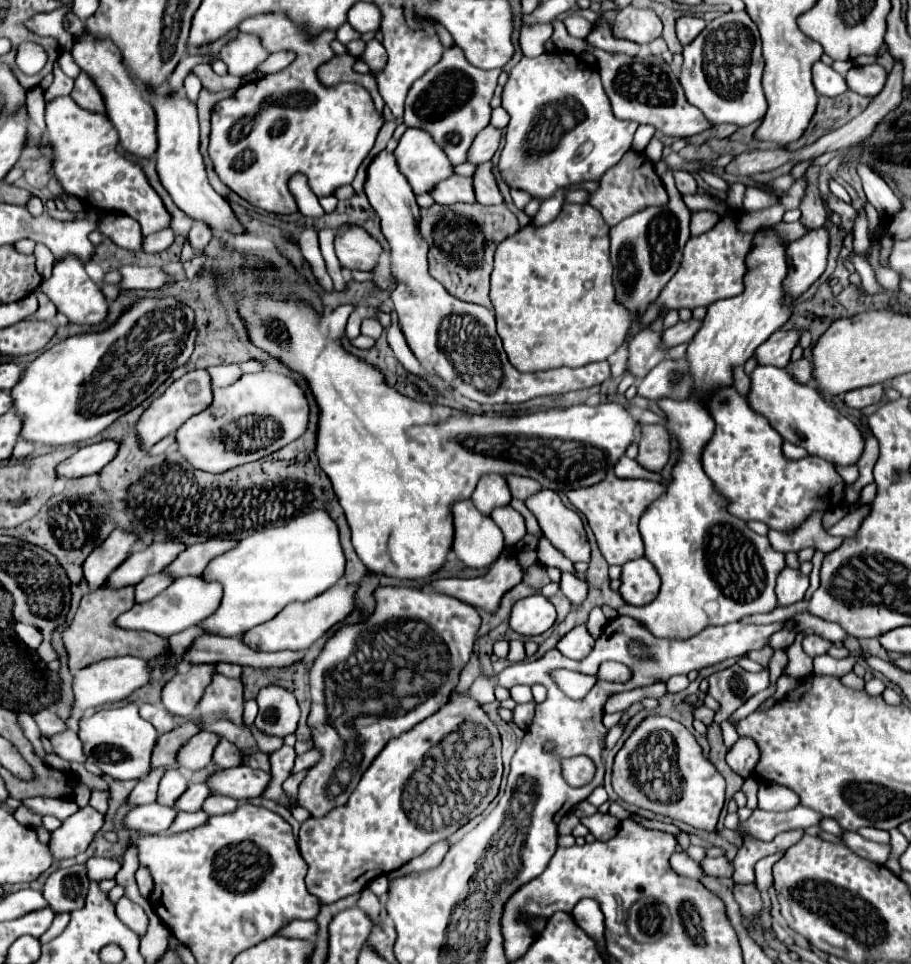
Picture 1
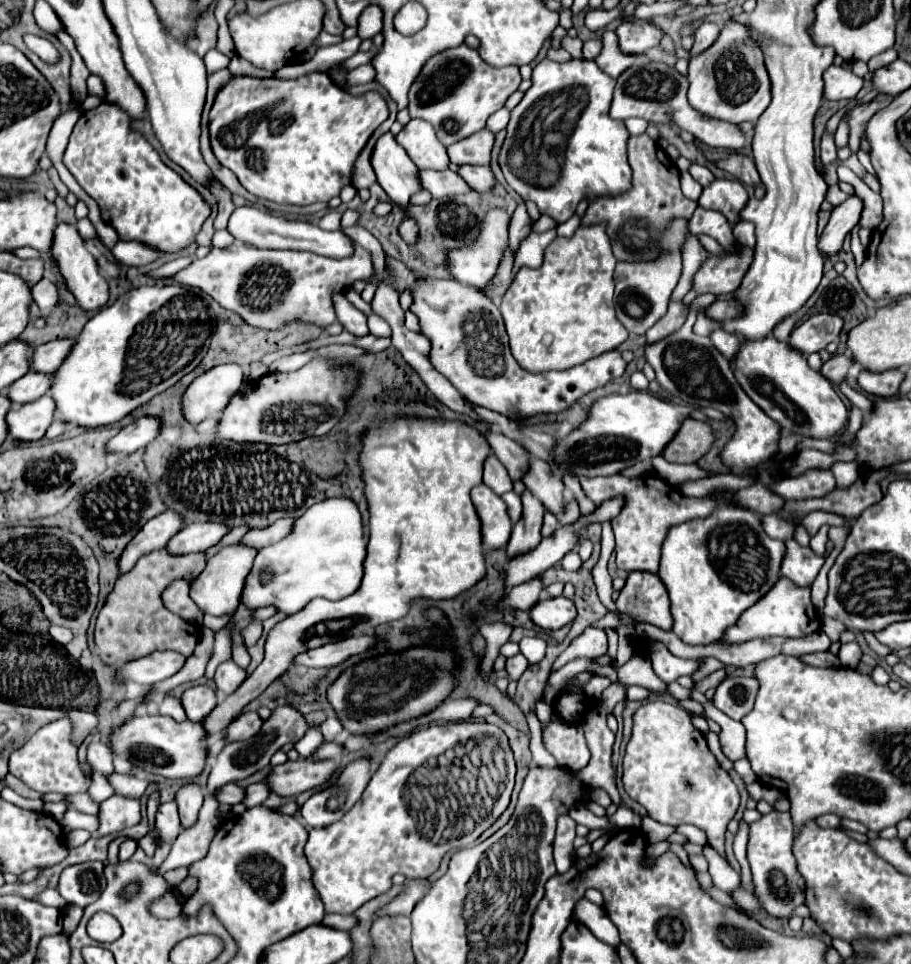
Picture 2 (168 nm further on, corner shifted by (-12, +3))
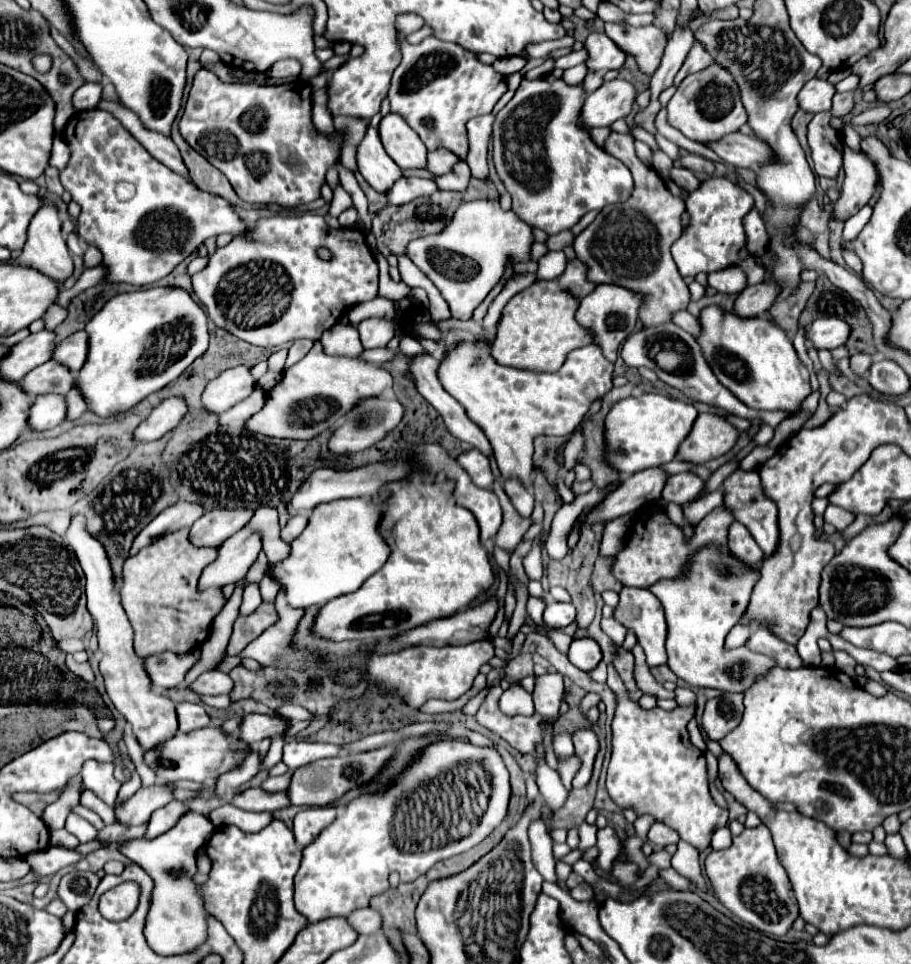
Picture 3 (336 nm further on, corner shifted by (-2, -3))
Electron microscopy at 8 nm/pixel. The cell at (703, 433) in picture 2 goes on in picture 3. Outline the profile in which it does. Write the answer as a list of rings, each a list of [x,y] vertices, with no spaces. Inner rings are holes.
[[[700,414],[678,450],[678,460],[690,464],[704,464],[726,454],[738,438],[738,430],[724,418],[714,414]]]

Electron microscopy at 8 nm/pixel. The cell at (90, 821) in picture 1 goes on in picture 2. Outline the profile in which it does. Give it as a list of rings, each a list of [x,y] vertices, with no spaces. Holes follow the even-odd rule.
[[[112,796],[102,802],[100,808],[100,836],[120,832],[128,826],[134,826],[142,818],[142,802],[140,798],[128,798],[128,796]]]

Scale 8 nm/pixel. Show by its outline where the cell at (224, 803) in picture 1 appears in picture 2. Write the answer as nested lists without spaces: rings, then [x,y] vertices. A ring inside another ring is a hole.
[[[258,782],[258,784],[252,784],[246,788],[246,800],[244,804],[248,808],[254,808],[254,806],[260,806],[264,804],[264,800],[270,796],[270,786],[266,782]]]

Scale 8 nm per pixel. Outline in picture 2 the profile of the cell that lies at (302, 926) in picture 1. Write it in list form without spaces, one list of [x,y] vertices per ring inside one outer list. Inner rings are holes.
[[[326,914],[322,924],[326,926],[332,926],[332,928],[340,928],[340,930],[352,930],[356,924],[358,924],[358,918],[354,914]]]

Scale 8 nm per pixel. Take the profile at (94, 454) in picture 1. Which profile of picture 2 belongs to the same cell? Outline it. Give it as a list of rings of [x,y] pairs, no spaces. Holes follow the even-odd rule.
[[[142,416],[136,422],[128,424],[126,428],[122,428],[118,432],[118,436],[114,436],[108,444],[110,452],[136,452],[138,448],[148,446],[162,428],[162,420],[158,416]]]

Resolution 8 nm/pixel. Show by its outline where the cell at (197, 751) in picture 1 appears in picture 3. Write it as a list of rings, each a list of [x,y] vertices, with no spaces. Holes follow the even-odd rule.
[[[246,714],[240,720],[240,734],[238,734],[238,738],[242,742],[246,742],[246,744],[256,744],[262,738],[286,732],[286,728],[288,726],[280,718],[264,716],[264,714]]]

